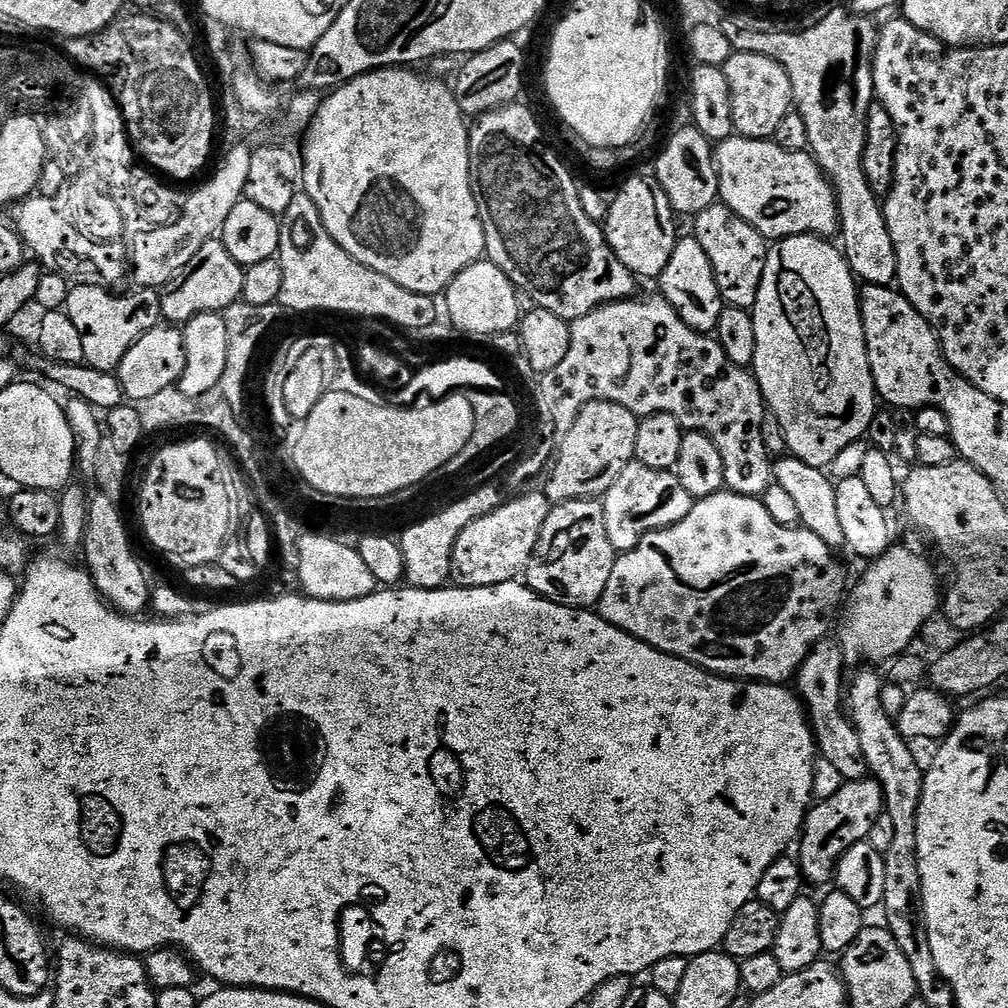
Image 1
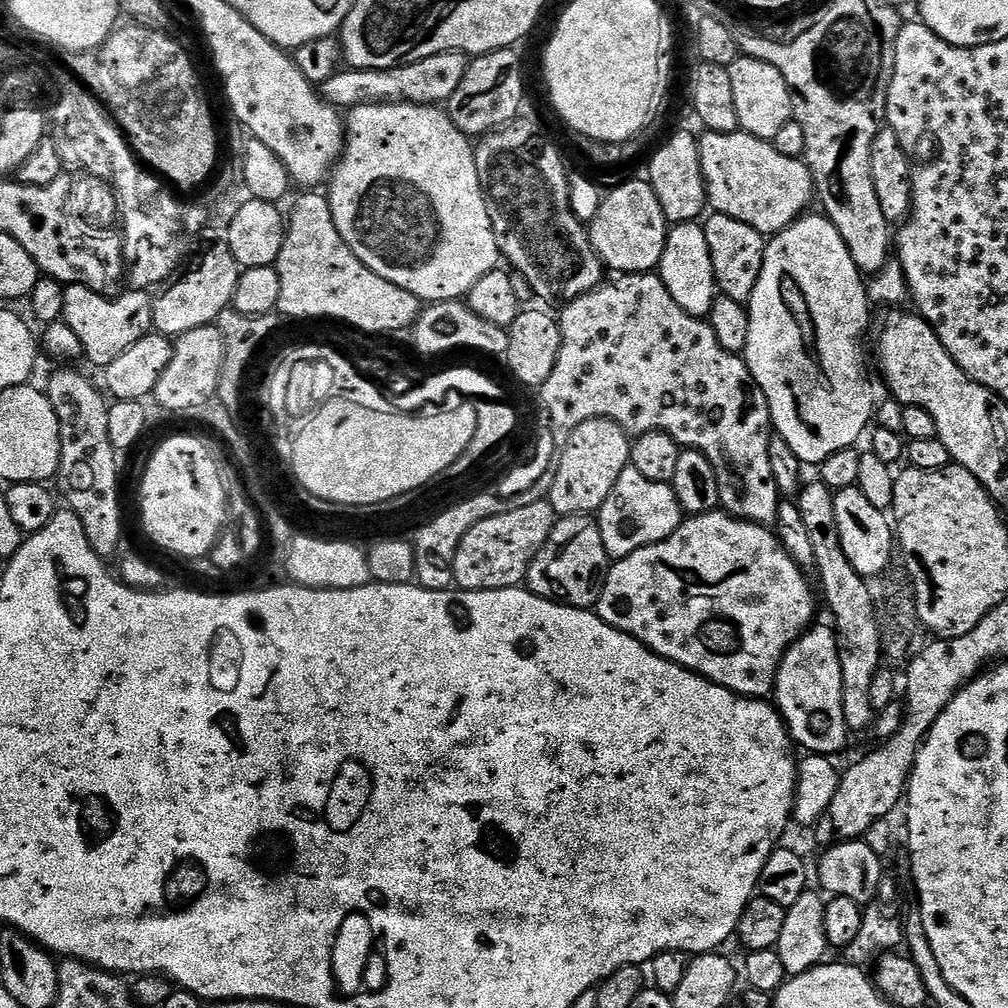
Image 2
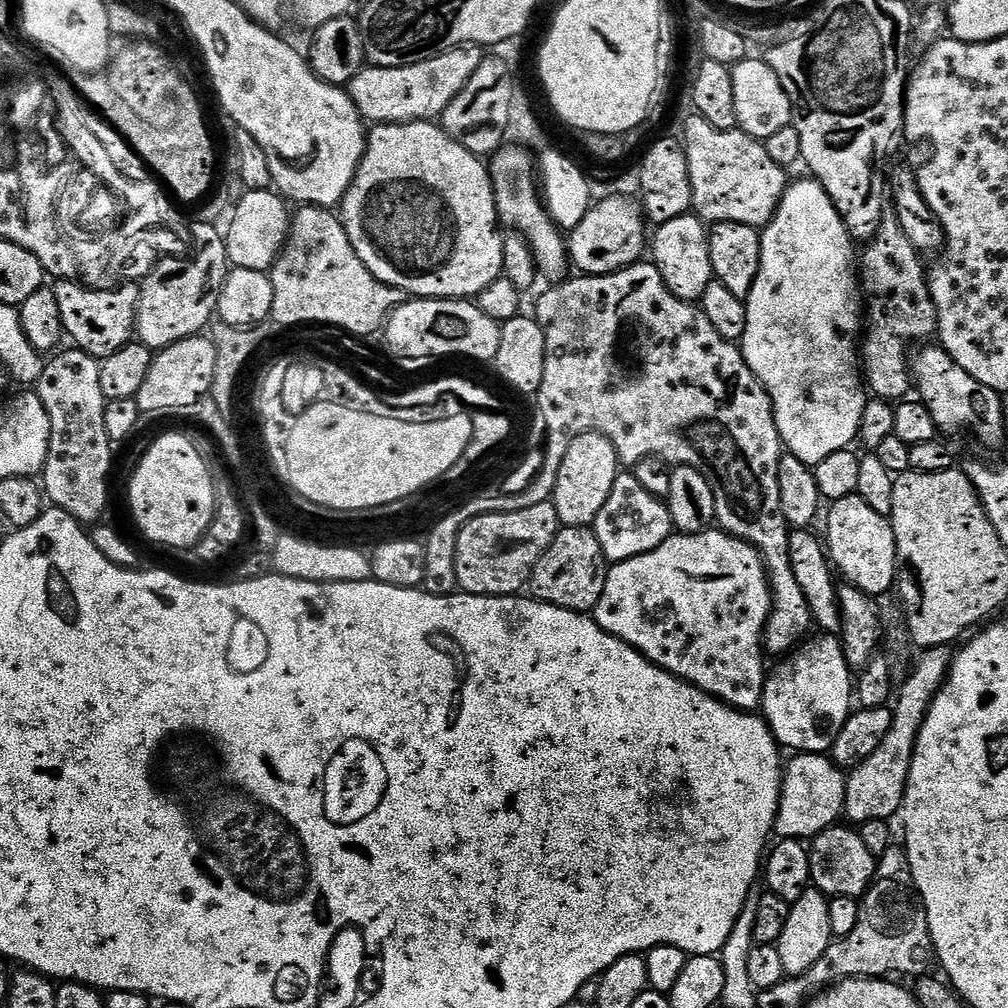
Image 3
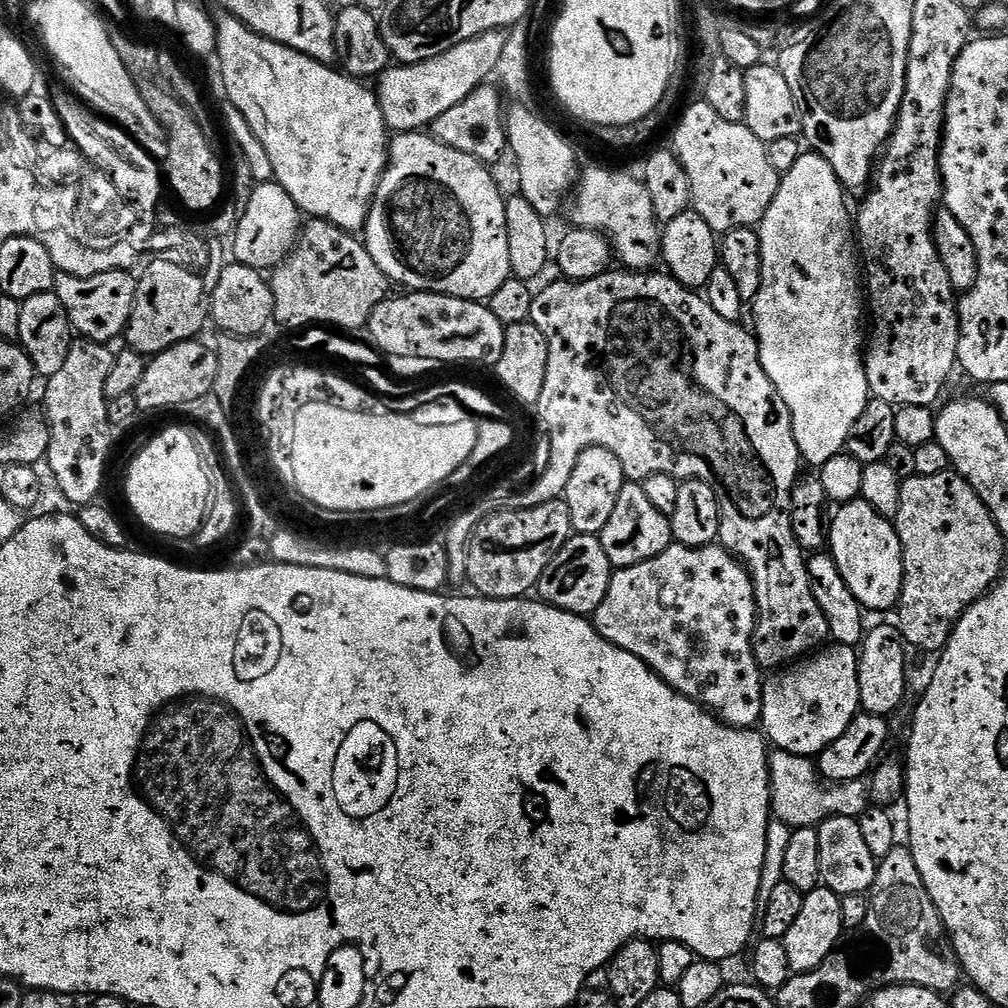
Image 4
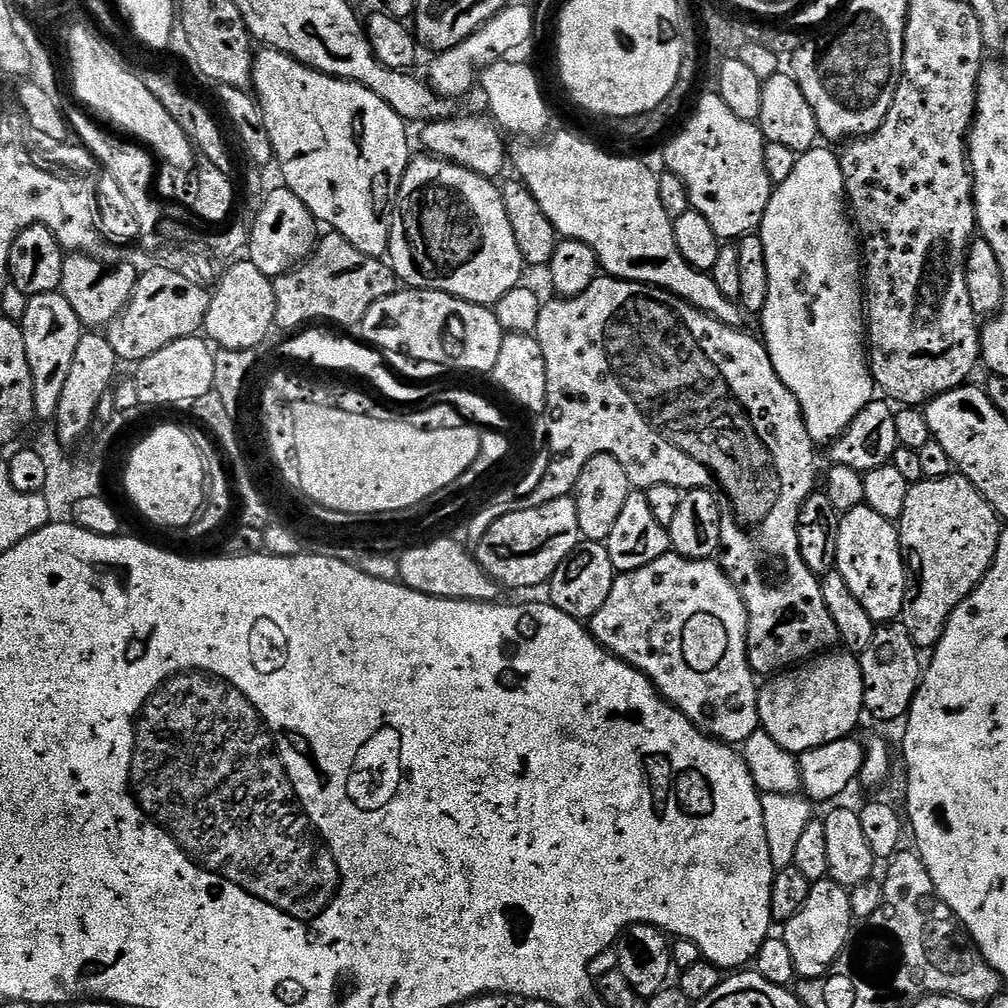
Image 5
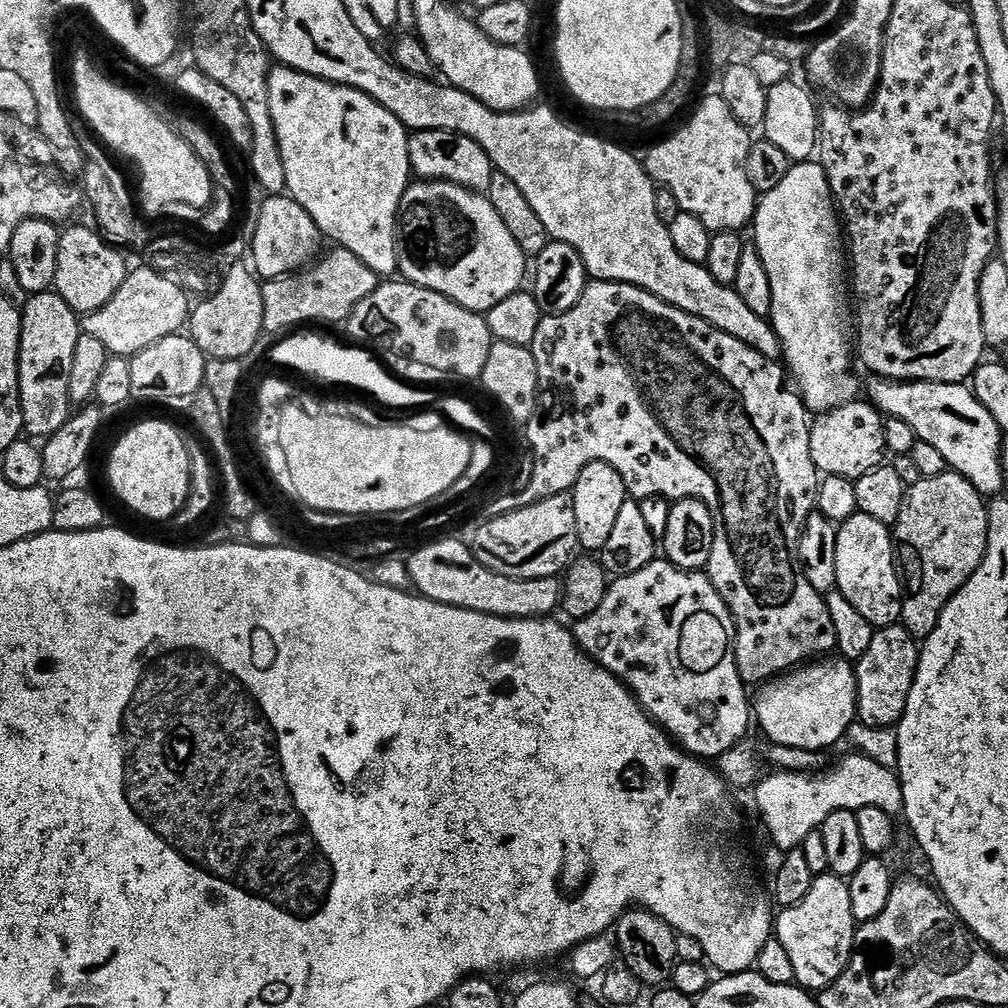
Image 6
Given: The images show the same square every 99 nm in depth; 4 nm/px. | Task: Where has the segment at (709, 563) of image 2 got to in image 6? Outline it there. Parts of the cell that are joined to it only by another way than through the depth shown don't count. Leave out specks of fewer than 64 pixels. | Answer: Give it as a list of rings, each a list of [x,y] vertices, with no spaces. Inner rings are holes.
[[[657,558],[651,564],[642,566],[642,570],[638,570],[634,574],[617,576],[609,583],[608,593],[604,595],[602,606],[598,606],[598,610],[594,610],[594,614],[575,621],[574,635],[577,642],[580,643],[581,650],[592,657],[593,660],[597,660],[610,674],[614,674],[619,680],[624,681],[625,686],[632,691],[633,696],[640,703],[641,708],[688,755],[697,757],[705,762],[712,762],[722,754],[726,754],[726,750],[730,750],[747,737],[744,735],[748,732],[748,723],[753,723],[754,713],[750,707],[749,689],[746,687],[744,679],[740,676],[740,671],[736,665],[736,623],[732,620],[732,611],[728,609],[726,602],[718,594],[718,590],[714,590],[714,586],[708,581],[708,577],[703,571],[685,570],[676,567],[675,564],[667,559]]]

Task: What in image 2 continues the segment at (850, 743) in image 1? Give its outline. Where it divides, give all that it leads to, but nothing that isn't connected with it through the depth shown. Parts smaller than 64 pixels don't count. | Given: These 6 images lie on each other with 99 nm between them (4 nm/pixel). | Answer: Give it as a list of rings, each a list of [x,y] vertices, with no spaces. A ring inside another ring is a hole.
[[[809,627],[788,648],[776,672],[774,702],[793,741],[807,753],[835,756],[846,744],[850,729],[842,711],[842,666],[839,637],[833,627]]]

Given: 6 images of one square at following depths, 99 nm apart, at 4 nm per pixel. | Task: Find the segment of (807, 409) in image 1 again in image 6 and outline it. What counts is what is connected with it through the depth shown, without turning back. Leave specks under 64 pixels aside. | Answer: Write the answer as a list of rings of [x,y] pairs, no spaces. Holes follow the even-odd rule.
[[[818,162],[793,163],[782,183],[759,197],[755,228],[754,247],[762,258],[762,266],[766,266],[766,278],[770,278],[770,319],[780,339],[783,363],[794,384],[796,379],[798,395],[809,413],[828,412],[845,399],[844,379],[852,360],[854,364],[854,344],[848,341],[850,288],[846,283],[846,240],[824,167]]]

